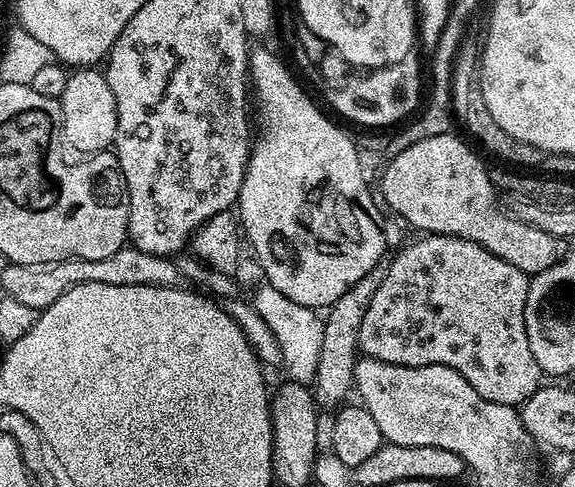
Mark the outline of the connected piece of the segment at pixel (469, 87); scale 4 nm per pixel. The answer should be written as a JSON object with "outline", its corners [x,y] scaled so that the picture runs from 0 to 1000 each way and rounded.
{"outline":[[[816,66],[809,70],[802,94],[797,99],[786,148],[786,232],[797,253],[802,248],[809,257],[810,271],[807,269],[807,273],[824,294],[837,292],[838,302],[835,300],[835,306],[838,310],[852,308],[864,322],[864,329],[892,345],[939,343],[934,339],[944,329],[950,331],[951,324],[948,310],[915,292],[896,287],[896,279],[875,271],[875,263],[868,263],[868,255],[861,255],[861,238],[854,238],[854,230],[847,230],[847,214],[840,205],[840,189],[833,175],[833,129],[837,125],[838,92],[838,80],[831,72],[828,78],[821,66]]]}

